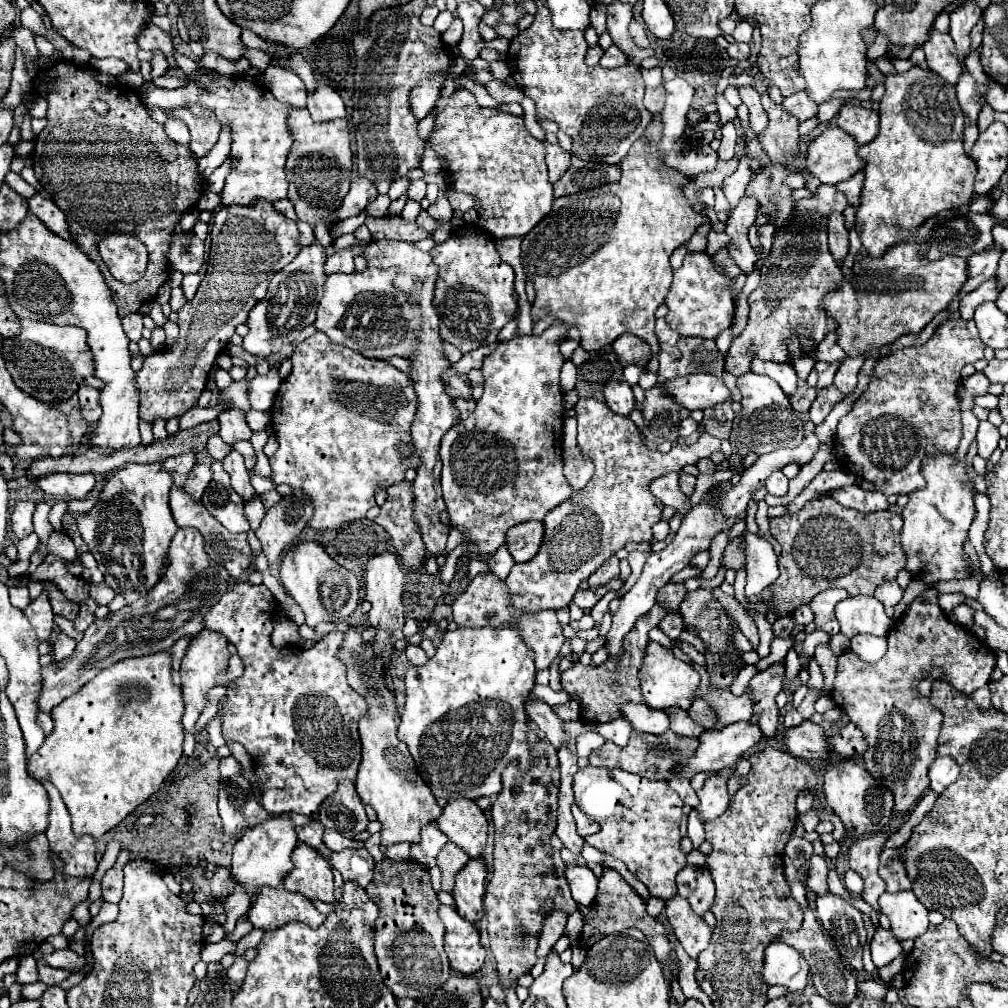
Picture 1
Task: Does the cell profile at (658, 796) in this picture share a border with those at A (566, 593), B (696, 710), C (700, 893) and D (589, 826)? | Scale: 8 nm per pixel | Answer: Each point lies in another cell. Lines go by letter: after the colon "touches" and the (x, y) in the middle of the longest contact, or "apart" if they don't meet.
A: apart
B: apart
C: touches (677, 873)
D: touches (589, 817)

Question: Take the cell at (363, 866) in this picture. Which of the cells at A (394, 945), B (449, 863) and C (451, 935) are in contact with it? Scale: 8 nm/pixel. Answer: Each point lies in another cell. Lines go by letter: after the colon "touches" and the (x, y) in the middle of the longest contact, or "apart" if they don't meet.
A: touches (372, 876)
B: apart
C: apart

